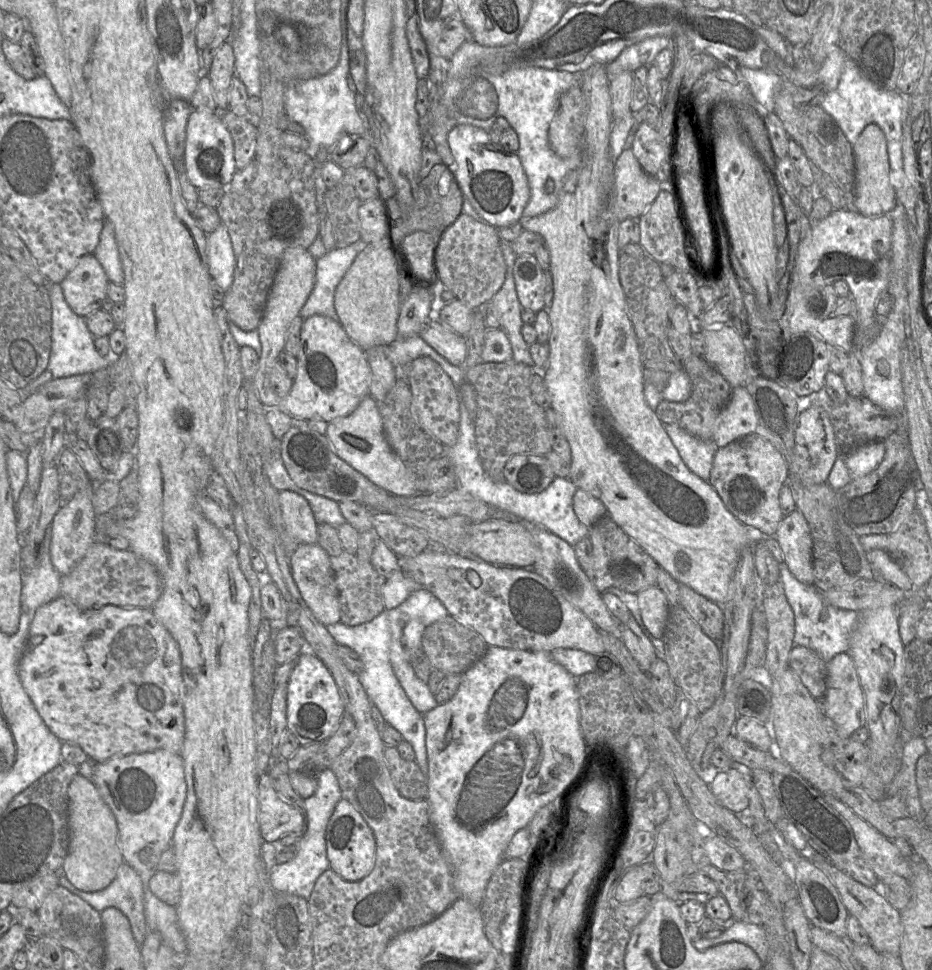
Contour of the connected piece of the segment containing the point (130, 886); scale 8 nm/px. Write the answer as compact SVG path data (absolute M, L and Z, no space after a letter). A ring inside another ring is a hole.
M122 863L115 879L103 890L84 892L73 886L61 874L63 888L80 897L98 912L107 908L120 910L129 920L133 937L141 947L147 936L144 913L145 882L128 864Z

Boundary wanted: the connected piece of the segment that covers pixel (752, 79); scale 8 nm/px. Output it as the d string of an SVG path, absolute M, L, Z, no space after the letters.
M739 67L739 69L755 100L764 109L760 113L766 116L768 113L773 112L775 94L783 78L772 70L746 67Z

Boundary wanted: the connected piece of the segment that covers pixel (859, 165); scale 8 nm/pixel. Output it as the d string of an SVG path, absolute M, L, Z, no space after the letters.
M868 124L853 145L853 152L855 157L854 202L858 211L867 217L878 217L892 211L898 201L890 183L887 141L880 127Z

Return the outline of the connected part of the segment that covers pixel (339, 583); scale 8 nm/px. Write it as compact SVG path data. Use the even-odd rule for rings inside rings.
M343 551L340 555L331 556L330 562L339 595L341 623L349 626L361 625L373 620L386 609L382 593L386 578L375 570L370 561Z

